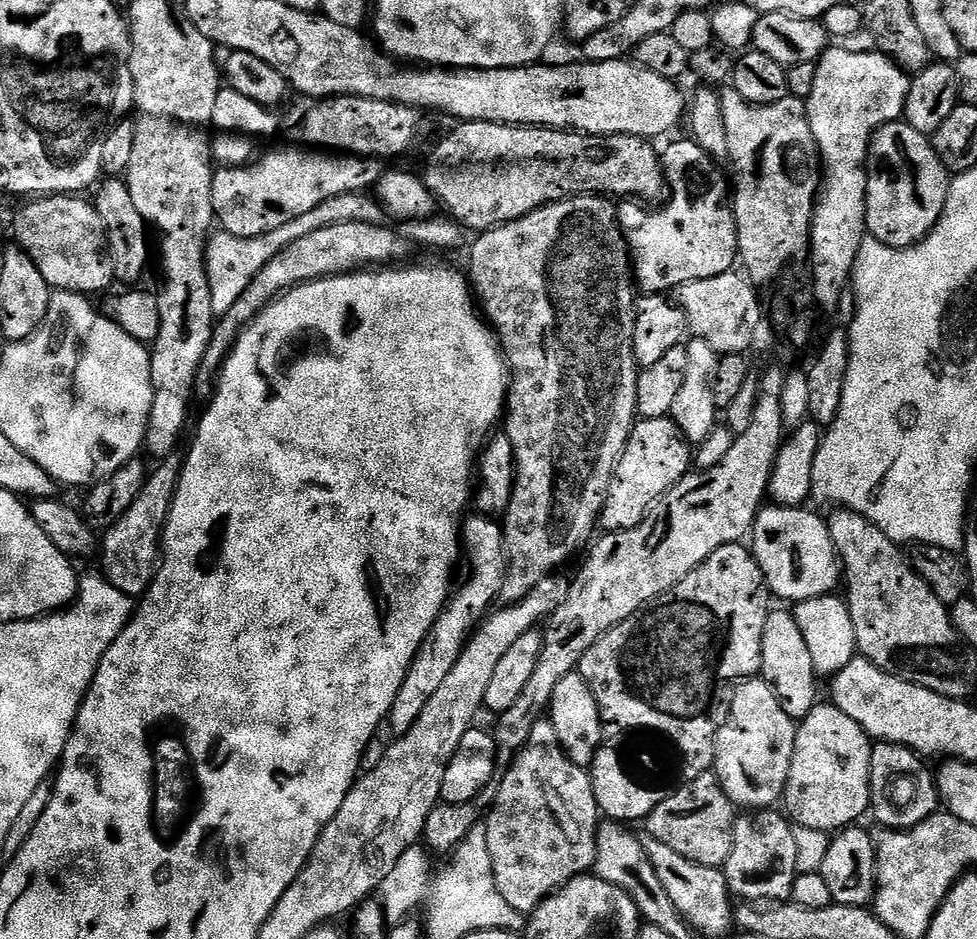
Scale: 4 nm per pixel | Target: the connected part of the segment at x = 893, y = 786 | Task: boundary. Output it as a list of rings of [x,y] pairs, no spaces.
[[[877,741],[871,754],[871,805],[872,815],[888,830],[913,828],[918,822],[932,816],[939,807],[939,792],[935,777],[923,766],[923,759],[912,749],[901,744]]]

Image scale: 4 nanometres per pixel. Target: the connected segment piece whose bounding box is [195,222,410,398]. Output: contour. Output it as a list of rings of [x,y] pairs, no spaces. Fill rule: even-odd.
[[[338,222],[334,226],[322,226],[322,230],[314,230],[313,233],[298,238],[298,242],[290,242],[290,246],[286,246],[280,254],[274,254],[274,258],[270,258],[270,262],[266,262],[266,266],[258,270],[254,282],[246,286],[242,298],[238,298],[238,302],[230,306],[227,314],[215,321],[210,346],[206,346],[206,354],[202,354],[202,366],[196,375],[195,395],[204,396],[203,398],[213,395],[220,365],[232,351],[244,325],[256,319],[267,301],[275,300],[280,293],[311,280],[321,280],[327,276],[346,276],[350,272],[368,270],[373,266],[392,266],[397,262],[407,261],[410,251],[408,241],[399,231],[394,232],[388,227],[384,224]]]

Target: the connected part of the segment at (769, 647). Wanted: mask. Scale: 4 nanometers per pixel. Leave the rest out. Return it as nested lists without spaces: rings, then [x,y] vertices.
[[[780,606],[777,612],[776,609],[769,611],[766,626],[762,630],[762,662],[764,663],[762,678],[778,694],[782,702],[782,710],[786,710],[786,714],[790,714],[792,720],[799,722],[804,720],[806,714],[810,714],[810,710],[818,703],[816,697],[818,675],[798,622],[793,613],[784,608],[787,607]]]

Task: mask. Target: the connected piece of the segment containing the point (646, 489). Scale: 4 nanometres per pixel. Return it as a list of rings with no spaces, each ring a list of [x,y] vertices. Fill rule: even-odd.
[[[671,418],[637,419],[604,496],[604,505],[598,517],[599,527],[604,532],[634,530],[634,526],[646,518],[656,501],[661,500],[683,476],[688,475],[693,464],[693,449]]]

